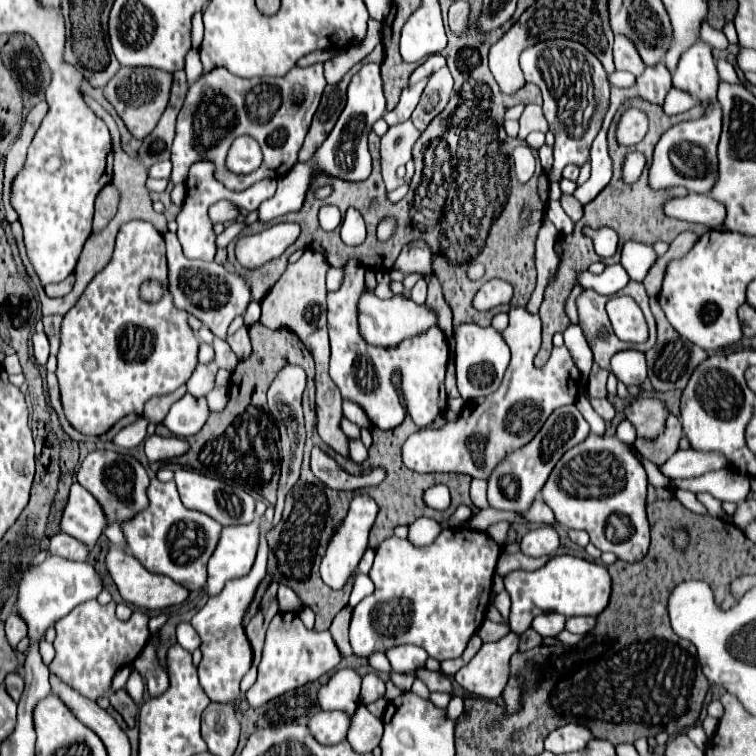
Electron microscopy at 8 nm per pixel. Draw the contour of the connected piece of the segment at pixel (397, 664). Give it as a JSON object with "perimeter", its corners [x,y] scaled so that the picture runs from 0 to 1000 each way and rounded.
{"perimeter":[[[533,853],[533,856],[517,856],[517,861],[509,864],[517,882],[525,890],[549,890],[552,885],[562,882],[565,874],[565,861],[549,853]]]}

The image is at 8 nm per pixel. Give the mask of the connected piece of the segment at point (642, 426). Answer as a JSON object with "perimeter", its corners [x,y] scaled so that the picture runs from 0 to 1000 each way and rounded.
{"perimeter":[[[848,525],[848,528],[840,528],[827,541],[827,549],[840,562],[843,578],[864,578],[864,575],[872,575],[872,570],[877,567],[877,554],[882,549],[882,541],[869,528]]]}

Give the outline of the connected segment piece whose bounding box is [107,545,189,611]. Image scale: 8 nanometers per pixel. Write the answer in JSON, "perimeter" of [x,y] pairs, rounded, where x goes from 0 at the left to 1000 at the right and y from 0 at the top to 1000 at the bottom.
{"perimeter":[[[152,721],[144,724],[142,753],[144,753],[152,774],[157,776],[157,784],[165,792],[165,798],[179,800],[181,806],[189,806],[189,808],[216,808],[218,803],[237,800],[237,798],[242,798],[250,790],[250,782],[242,774],[231,771],[221,761],[208,761],[208,758],[194,755],[179,737],[165,731],[160,724],[152,724]]]}

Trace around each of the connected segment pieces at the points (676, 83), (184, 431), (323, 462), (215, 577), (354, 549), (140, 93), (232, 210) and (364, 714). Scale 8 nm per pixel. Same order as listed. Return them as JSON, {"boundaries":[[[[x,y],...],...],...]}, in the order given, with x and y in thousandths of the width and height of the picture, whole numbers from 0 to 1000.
{"boundaries":[[[[922,54],[901,73],[896,94],[890,97],[890,115],[914,120],[927,136],[935,136],[946,128],[948,110],[951,99],[946,91],[943,65],[935,57]]],[[[242,522],[234,533],[226,536],[213,562],[218,562],[231,578],[253,578],[271,562],[274,552],[276,544],[271,528],[255,528],[253,522]]],[[[422,591],[411,597],[411,620],[419,634],[425,634],[433,644],[446,647],[446,649],[472,649],[483,644],[499,644],[509,634],[507,620],[493,620],[485,628],[467,631],[456,626],[435,602],[430,602]]],[[[343,692],[295,697],[290,721],[276,739],[274,782],[284,787],[303,766],[324,763],[337,745],[343,726]]],[[[472,655],[464,663],[464,673],[459,684],[446,694],[443,705],[438,708],[433,731],[425,742],[425,766],[438,776],[438,779],[451,779],[467,761],[472,761],[472,747],[485,726],[485,710],[488,700],[499,684],[499,665],[488,655]]],[[[160,89],[157,97],[136,118],[136,126],[152,142],[157,155],[165,160],[168,171],[181,184],[192,184],[192,179],[202,173],[216,147],[221,144],[226,128],[226,112],[229,112],[229,99],[221,94],[202,89]]],[[[300,263],[287,266],[279,276],[276,276],[276,287],[282,295],[306,295],[316,287],[316,274]]],[[[475,933],[467,946],[464,967],[459,972],[464,988],[475,996],[488,996],[504,983],[504,972],[507,972],[507,954],[491,946],[483,933]]]]}

